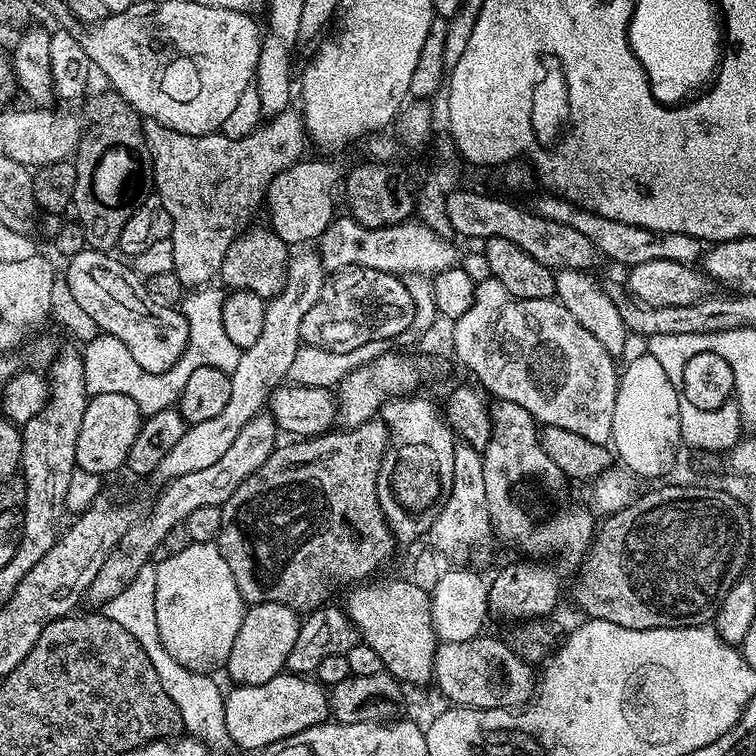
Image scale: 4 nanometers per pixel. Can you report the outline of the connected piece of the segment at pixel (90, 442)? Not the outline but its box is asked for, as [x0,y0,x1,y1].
[76,394,142,476]

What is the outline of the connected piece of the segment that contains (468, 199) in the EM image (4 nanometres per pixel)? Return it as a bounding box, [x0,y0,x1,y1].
[448,191,598,269]

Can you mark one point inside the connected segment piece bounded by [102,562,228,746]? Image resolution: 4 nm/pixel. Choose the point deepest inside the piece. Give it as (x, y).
(199, 700)

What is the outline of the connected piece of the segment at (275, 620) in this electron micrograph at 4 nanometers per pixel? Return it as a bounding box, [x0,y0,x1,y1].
[226,602,301,686]

